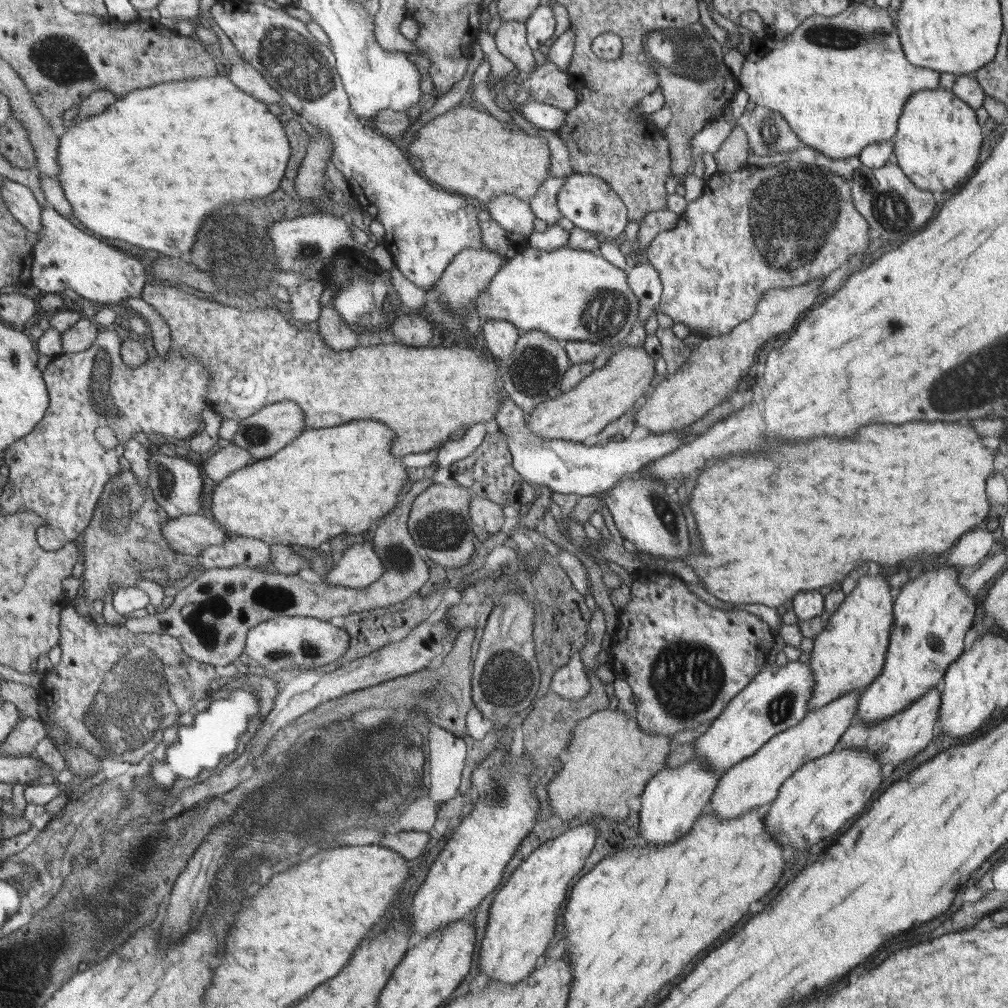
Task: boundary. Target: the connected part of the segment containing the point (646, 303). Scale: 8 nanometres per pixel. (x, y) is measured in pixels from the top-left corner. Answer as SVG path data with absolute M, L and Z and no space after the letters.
M652 263L636 265L627 273L628 284L640 300L640 322L646 322L661 301L663 284Z

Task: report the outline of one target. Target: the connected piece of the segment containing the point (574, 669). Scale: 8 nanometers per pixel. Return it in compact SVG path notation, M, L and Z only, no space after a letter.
M576 653L566 665L554 673L550 688L566 700L580 700L590 692L589 675L590 672L584 667L580 654Z

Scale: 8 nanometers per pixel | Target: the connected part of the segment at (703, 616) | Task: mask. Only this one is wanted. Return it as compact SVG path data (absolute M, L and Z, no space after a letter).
M650 575L650 578L638 578L634 584L632 584L632 598L628 603L626 612L622 612L620 617L620 628L614 636L615 640L611 646L612 652L612 670L614 671L615 678L622 678L630 685L633 695L638 698L637 702L637 719L638 724L641 725L641 730L648 733L660 734L663 736L671 736L676 734L676 732L684 731L694 731L698 727L706 724L706 722L713 722L714 719L718 718L718 715L727 707L726 704L731 702L741 692L745 690L747 686L758 674L764 669L764 664L766 662L766 656L770 654L772 646L774 646L774 636L770 632L770 624L758 618L754 613L748 614L748 611L744 610L722 610L714 608L708 605L706 602L702 601L696 594L692 594L686 584L682 584L680 580L678 581L678 588L676 588L676 578L668 578L664 582L664 576L654 576Z

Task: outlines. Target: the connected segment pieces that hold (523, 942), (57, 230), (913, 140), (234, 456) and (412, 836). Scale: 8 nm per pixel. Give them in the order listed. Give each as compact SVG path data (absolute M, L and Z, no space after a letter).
M590 821L568 829L540 845L519 864L508 882L496 889L477 962L487 980L516 984L533 974L538 958L544 954L552 936L556 934L558 910L566 900L568 886L584 868L594 844L596 830Z
M46 206L41 212L43 229L33 247L31 278L33 285L42 294L62 294L70 288L80 296L94 302L111 305L127 303L129 299L143 294L144 284L148 282L147 270L140 259L128 256L116 247L98 239L92 232L77 228L70 219L60 215L52 206Z
M920 90L902 107L893 143L893 159L904 174L920 189L948 192L958 188L978 164L984 135L976 121L975 110L952 90Z
M234 444L227 445L226 448L217 447L209 455L199 458L200 468L213 482L224 481L231 473L250 465L255 459L246 452L244 448L238 448Z
M400 831L386 833L382 841L377 841L383 847L394 849L406 860L413 861L423 856L424 850L428 848L428 842L432 838L427 832L422 831Z

